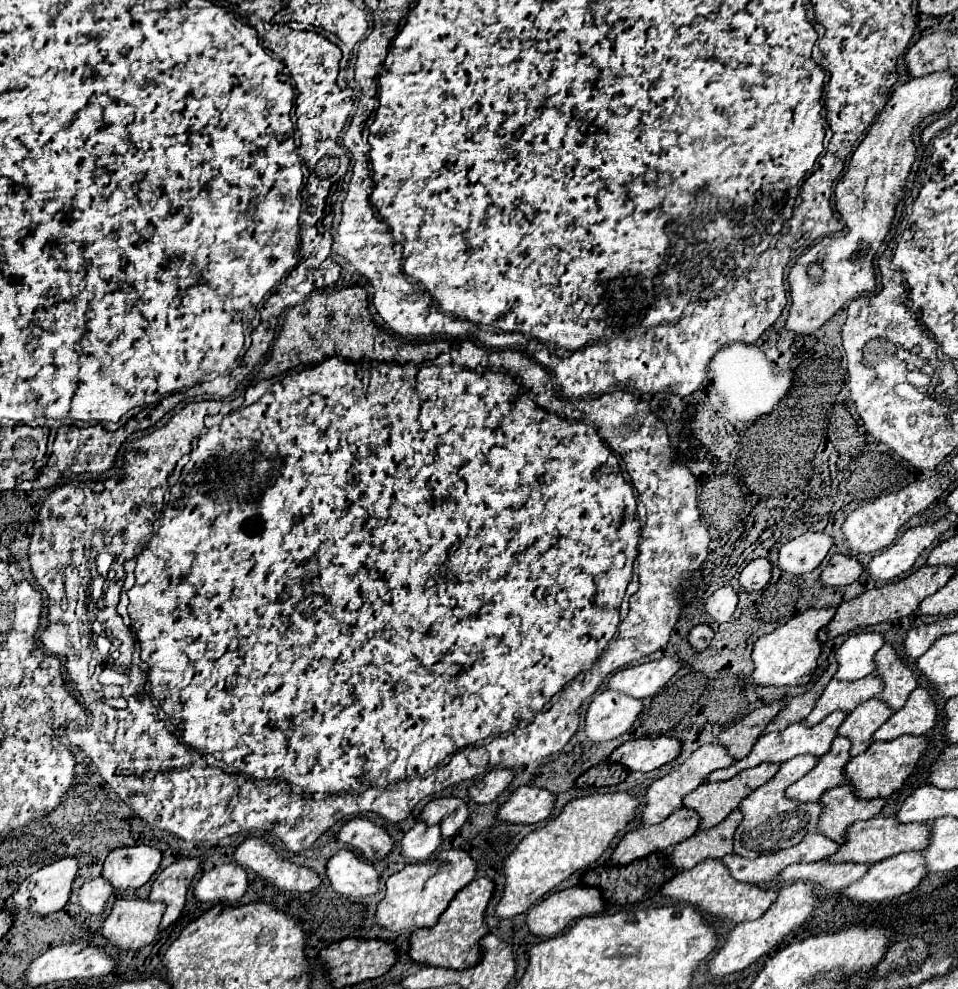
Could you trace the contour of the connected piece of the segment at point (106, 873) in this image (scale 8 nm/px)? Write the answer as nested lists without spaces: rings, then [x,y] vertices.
[[[147,845],[121,847],[109,853],[103,865],[103,877],[115,889],[139,889],[161,865],[161,851]]]

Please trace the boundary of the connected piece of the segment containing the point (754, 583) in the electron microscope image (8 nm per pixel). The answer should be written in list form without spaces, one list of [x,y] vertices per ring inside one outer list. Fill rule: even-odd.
[[[755,559],[743,569],[739,583],[745,591],[759,591],[769,583],[769,579],[771,579],[771,561]]]

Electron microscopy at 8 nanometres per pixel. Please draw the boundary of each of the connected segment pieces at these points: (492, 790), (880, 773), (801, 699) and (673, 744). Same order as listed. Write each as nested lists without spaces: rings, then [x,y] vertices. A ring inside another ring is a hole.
[[[491,769],[481,781],[469,787],[469,799],[475,803],[493,803],[513,781],[511,769]]]
[[[901,735],[891,741],[875,741],[863,755],[857,755],[849,761],[845,773],[849,777],[849,783],[855,787],[857,797],[861,799],[889,797],[891,793],[901,789],[903,783],[913,775],[919,759],[927,749],[929,749],[929,739],[915,735]]]
[[[831,663],[811,689],[807,689],[807,691],[805,691],[803,695],[799,695],[799,697],[793,697],[793,701],[775,717],[775,721],[771,721],[771,723],[767,725],[765,733],[769,733],[769,731],[783,731],[783,729],[787,729],[787,727],[793,725],[793,723],[803,721],[803,719],[811,713],[811,709],[815,707],[815,701],[821,697],[821,693],[823,693],[823,689],[827,687],[827,683],[833,679],[835,669],[837,669],[837,663]]]
[[[641,737],[617,747],[611,753],[609,761],[623,763],[631,771],[647,773],[677,759],[681,755],[681,749],[681,741],[673,737]]]

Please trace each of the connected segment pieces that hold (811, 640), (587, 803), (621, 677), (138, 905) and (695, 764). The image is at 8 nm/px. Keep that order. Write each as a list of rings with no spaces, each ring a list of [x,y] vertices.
[[[827,607],[827,609],[807,609],[805,613],[793,617],[787,621],[783,627],[775,629],[769,635],[763,635],[757,639],[753,647],[753,663],[755,663],[755,673],[753,679],[759,685],[807,685],[811,681],[811,675],[815,673],[817,667],[817,657],[821,653],[821,643],[817,639],[817,631],[827,625],[837,607]]]
[[[595,793],[569,801],[557,819],[529,833],[505,859],[503,873],[507,877],[507,885],[497,905],[497,917],[511,919],[529,911],[531,905],[569,879],[575,871],[583,871],[593,865],[607,851],[615,835],[637,815],[637,809],[639,801],[629,793]]]
[[[677,655],[633,665],[623,671],[617,671],[609,681],[609,689],[621,691],[635,699],[653,697],[671,681],[671,677],[679,669],[681,669],[681,659]]]
[[[117,899],[111,915],[103,921],[103,937],[123,951],[141,949],[157,939],[163,913],[161,901]]]
[[[709,743],[709,745],[703,745],[699,747],[677,771],[661,777],[659,781],[655,781],[649,791],[647,791],[647,805],[643,807],[643,821],[645,825],[655,825],[655,823],[661,823],[663,819],[667,819],[673,811],[677,811],[681,805],[683,805],[683,797],[689,795],[693,789],[697,789],[707,777],[709,773],[717,771],[717,769],[725,769],[729,765],[733,765],[735,759],[729,757],[727,749],[719,743]]]

